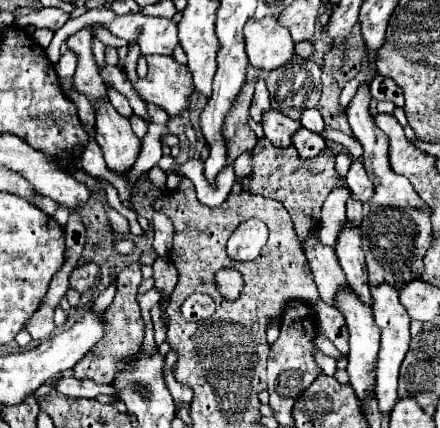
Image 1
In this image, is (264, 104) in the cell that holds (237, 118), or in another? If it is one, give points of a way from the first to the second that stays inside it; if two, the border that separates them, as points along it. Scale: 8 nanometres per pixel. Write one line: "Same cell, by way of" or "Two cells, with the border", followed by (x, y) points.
Two cells, with the border (250, 116), (250, 107), (255, 93), (256, 81)

